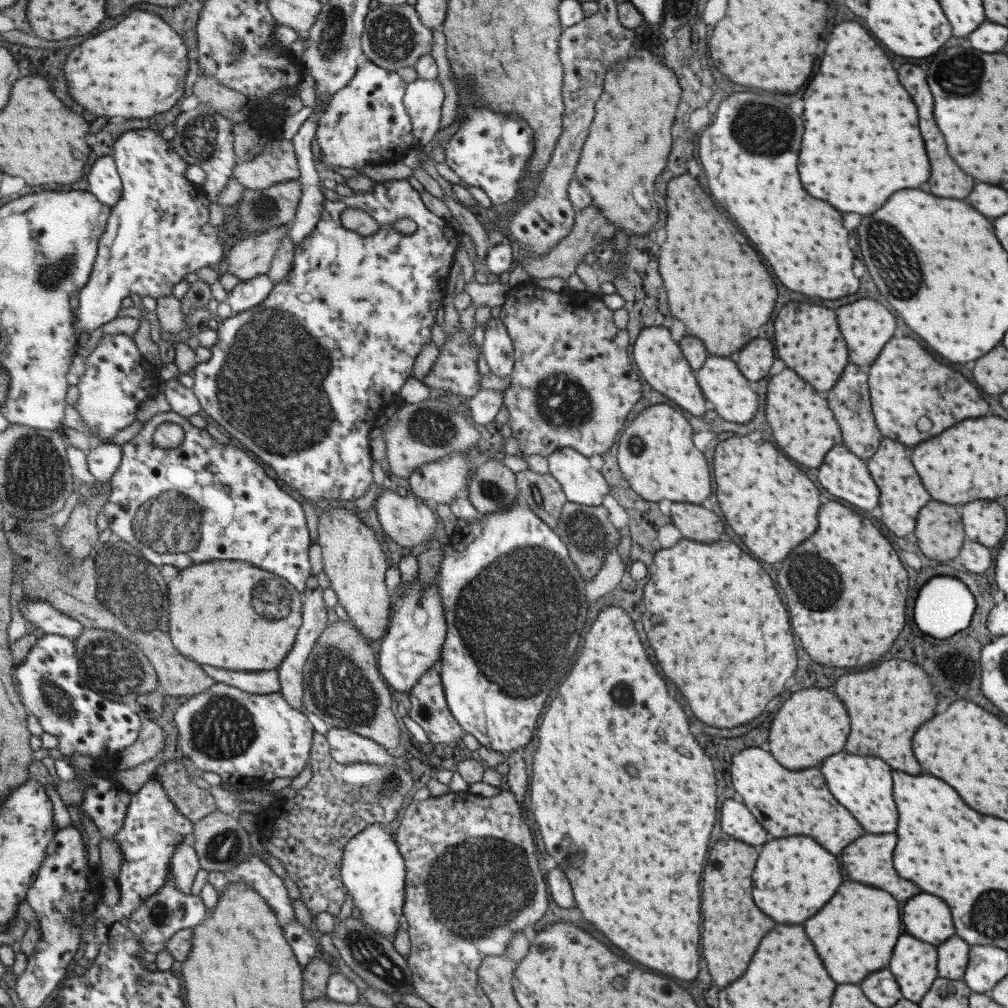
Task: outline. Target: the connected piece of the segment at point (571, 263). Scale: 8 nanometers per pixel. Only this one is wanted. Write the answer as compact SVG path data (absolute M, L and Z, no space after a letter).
M587 206L574 211L574 223L571 230L553 248L550 248L543 257L529 257L528 259L515 260L520 264L527 277L566 279L572 274L573 269L581 262L581 258L595 248L599 241L608 240L615 231L614 226L602 215L597 208Z

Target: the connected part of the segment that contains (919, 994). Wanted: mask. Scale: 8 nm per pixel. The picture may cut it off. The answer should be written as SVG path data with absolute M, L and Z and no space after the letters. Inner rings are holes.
M899 936L887 968L899 984L903 998L917 1004L937 978L935 948L913 936Z

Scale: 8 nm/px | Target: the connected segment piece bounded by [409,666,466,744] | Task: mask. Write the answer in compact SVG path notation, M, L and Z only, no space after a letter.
M435 666L427 671L409 692L409 716L425 730L429 740L449 744L462 739L466 730L458 723L445 701L446 694L439 669L439 666Z

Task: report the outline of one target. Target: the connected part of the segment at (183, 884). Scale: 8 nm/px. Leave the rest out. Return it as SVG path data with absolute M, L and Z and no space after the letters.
M187 842L177 848L176 855L173 856L173 885L185 896L191 895L191 886L195 882L197 872L201 870L198 853L193 844Z

